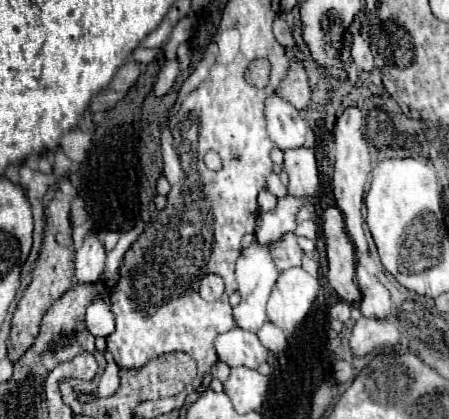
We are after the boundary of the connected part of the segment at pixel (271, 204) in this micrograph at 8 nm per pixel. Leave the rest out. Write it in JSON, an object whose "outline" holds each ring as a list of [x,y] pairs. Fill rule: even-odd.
{"outline":[[[263,190],[263,192],[259,194],[259,198],[257,198],[259,212],[269,212],[269,210],[273,210],[273,208],[275,208],[275,202],[277,202],[277,198],[275,198],[271,192]]]}

